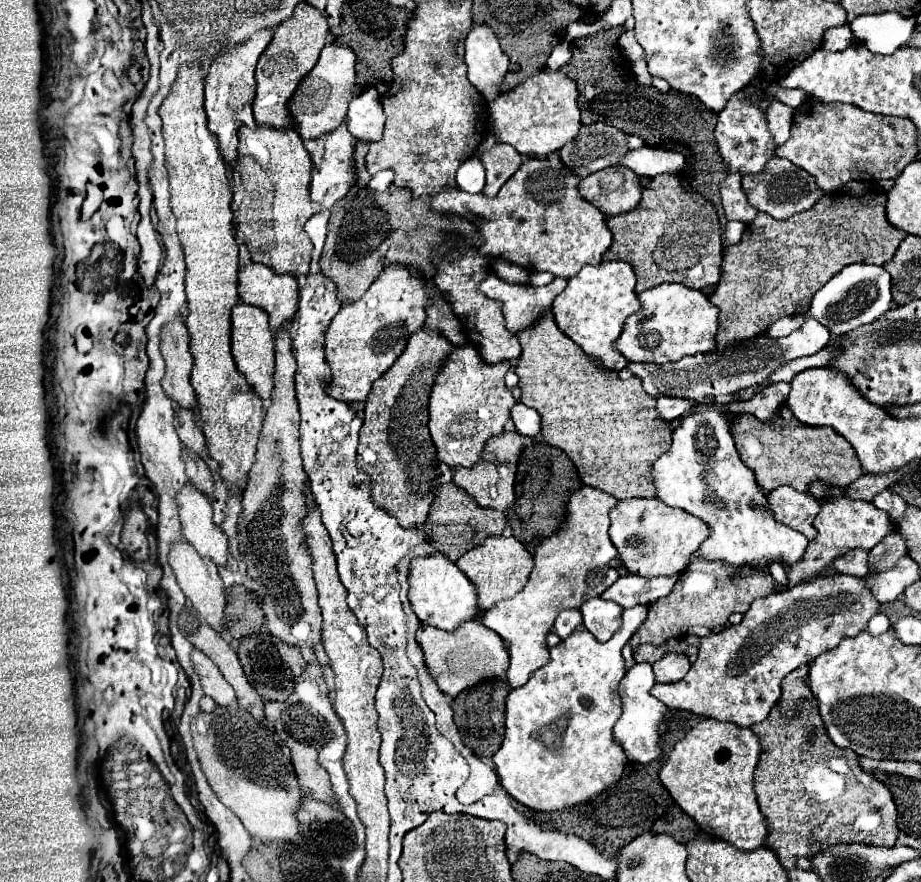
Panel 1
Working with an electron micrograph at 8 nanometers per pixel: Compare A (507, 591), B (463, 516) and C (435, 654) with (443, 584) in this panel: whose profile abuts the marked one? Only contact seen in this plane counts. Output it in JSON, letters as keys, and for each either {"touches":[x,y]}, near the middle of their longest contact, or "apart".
{"A":{"touches":[472,582]},"B":{"touches":[446,556]},"C":{"touches":[449,630]}}

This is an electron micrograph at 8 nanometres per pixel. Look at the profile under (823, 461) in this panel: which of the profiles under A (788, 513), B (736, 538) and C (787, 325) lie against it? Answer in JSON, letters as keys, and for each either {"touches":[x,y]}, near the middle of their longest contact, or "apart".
{"A":{"touches":[789,486]},"B":{"touches":[740,457]},"C":"apart"}

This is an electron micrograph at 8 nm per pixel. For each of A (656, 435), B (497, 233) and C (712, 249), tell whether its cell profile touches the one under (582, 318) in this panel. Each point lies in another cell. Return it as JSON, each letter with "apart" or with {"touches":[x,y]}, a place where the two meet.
{"A":{"touches":[580,346]},"B":{"touches":[584,265]},"C":{"touches":[632,268]}}

